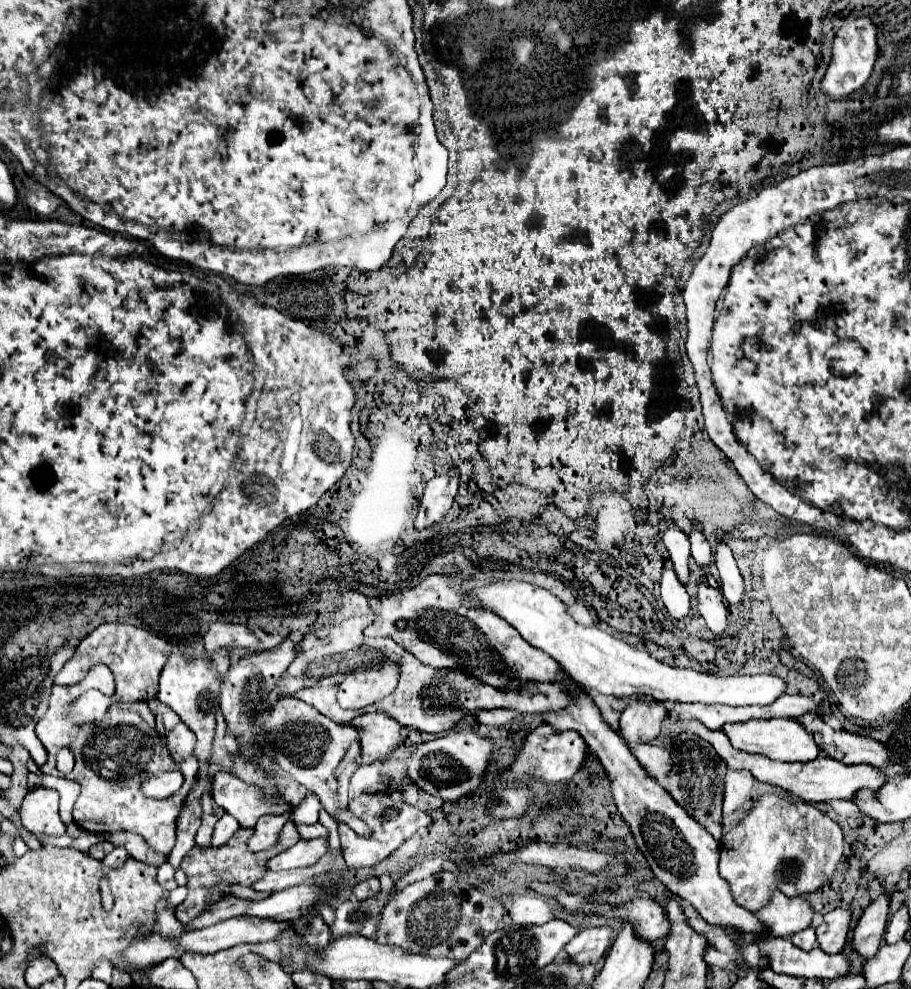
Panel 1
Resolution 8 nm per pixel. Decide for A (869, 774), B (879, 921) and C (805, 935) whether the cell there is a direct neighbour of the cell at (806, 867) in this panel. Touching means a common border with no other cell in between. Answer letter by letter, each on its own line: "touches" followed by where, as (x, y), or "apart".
A: touches (805, 801)
B: apart
C: apart

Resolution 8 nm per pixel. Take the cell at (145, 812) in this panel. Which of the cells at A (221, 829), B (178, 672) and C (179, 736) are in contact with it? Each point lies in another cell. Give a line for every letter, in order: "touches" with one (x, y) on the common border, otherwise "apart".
A: apart
B: touches (193, 787)
C: touches (167, 747)

